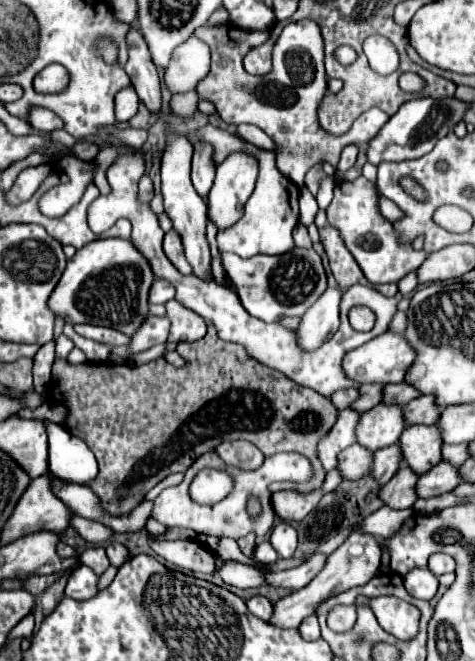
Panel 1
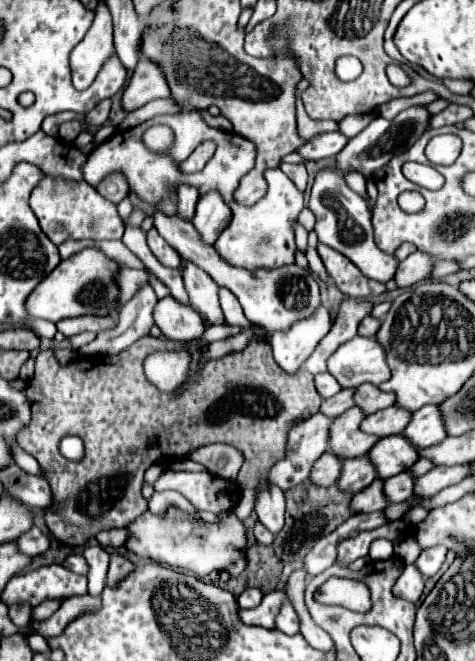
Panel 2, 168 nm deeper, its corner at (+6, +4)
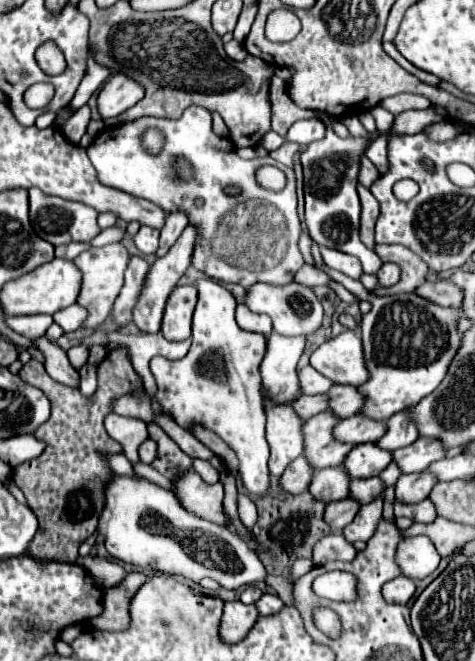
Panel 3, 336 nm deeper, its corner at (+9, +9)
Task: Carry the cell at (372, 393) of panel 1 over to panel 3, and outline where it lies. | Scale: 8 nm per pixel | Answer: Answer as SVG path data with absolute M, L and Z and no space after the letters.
M316 394L316 396L300 396L298 402L294 404L294 410L302 418L316 416L320 412L328 410L328 394Z

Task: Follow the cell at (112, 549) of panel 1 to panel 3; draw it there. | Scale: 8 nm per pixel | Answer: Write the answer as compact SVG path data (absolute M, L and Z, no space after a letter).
M128 572L124 580L112 588L104 588L104 612L90 620L92 626L102 630L124 630L128 626L128 604L136 590L144 584L142 572Z

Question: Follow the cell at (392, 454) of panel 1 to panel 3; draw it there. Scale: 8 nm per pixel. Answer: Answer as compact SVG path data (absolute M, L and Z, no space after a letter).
M342 466L324 468L322 472L314 474L308 492L324 502L342 500L350 494L350 476L346 476L346 470Z

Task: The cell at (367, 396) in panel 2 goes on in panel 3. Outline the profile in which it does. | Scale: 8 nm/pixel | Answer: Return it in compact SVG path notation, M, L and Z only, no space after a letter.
M334 384L334 388L330 388L328 392L330 396L330 410L338 416L338 418L350 418L358 412L362 412L364 408L364 398L362 392L356 386L350 384Z

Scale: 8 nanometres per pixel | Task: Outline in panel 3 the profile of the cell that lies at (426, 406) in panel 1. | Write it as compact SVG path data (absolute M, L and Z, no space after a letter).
M356 414L346 420L340 420L338 426L334 428L334 436L340 442L352 442L352 444L378 442L382 432L386 432L386 422L368 418L364 414Z

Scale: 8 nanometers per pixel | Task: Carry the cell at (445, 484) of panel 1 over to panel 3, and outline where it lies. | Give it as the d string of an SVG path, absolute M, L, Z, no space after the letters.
M366 478L366 480L352 480L350 484L350 496L356 498L362 504L370 504L376 500L376 496L386 492L386 484L382 484L382 478Z

